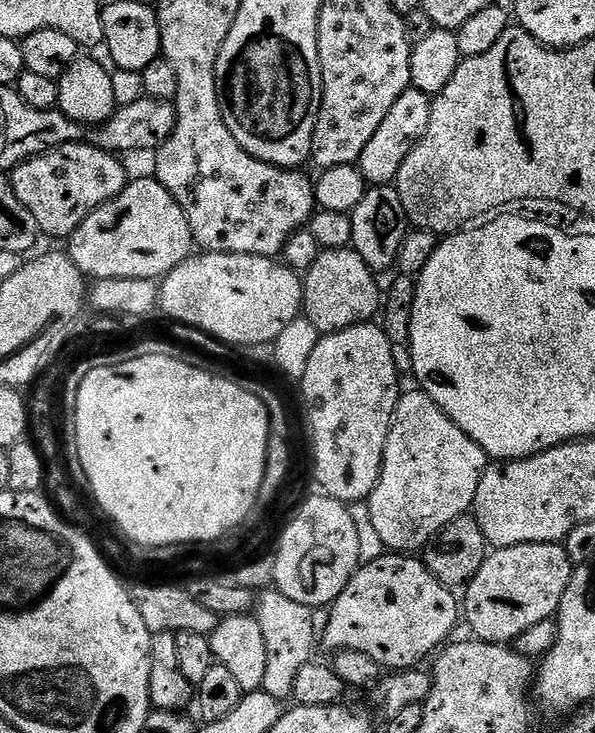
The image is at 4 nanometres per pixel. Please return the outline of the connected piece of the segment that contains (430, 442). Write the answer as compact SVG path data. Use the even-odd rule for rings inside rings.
M422 390L405 391L394 410L390 434L384 451L384 465L376 489L368 495L368 520L376 536L392 554L416 554L459 516L473 511L478 482L488 468L490 457L464 433Z

